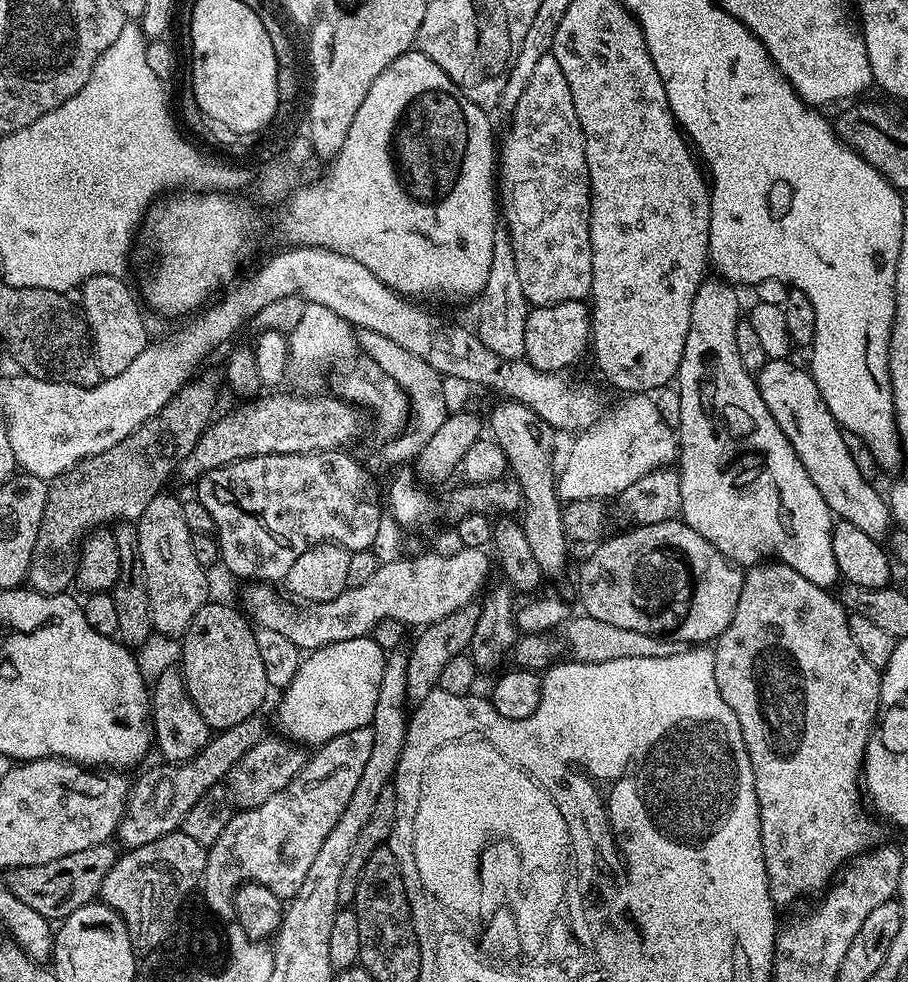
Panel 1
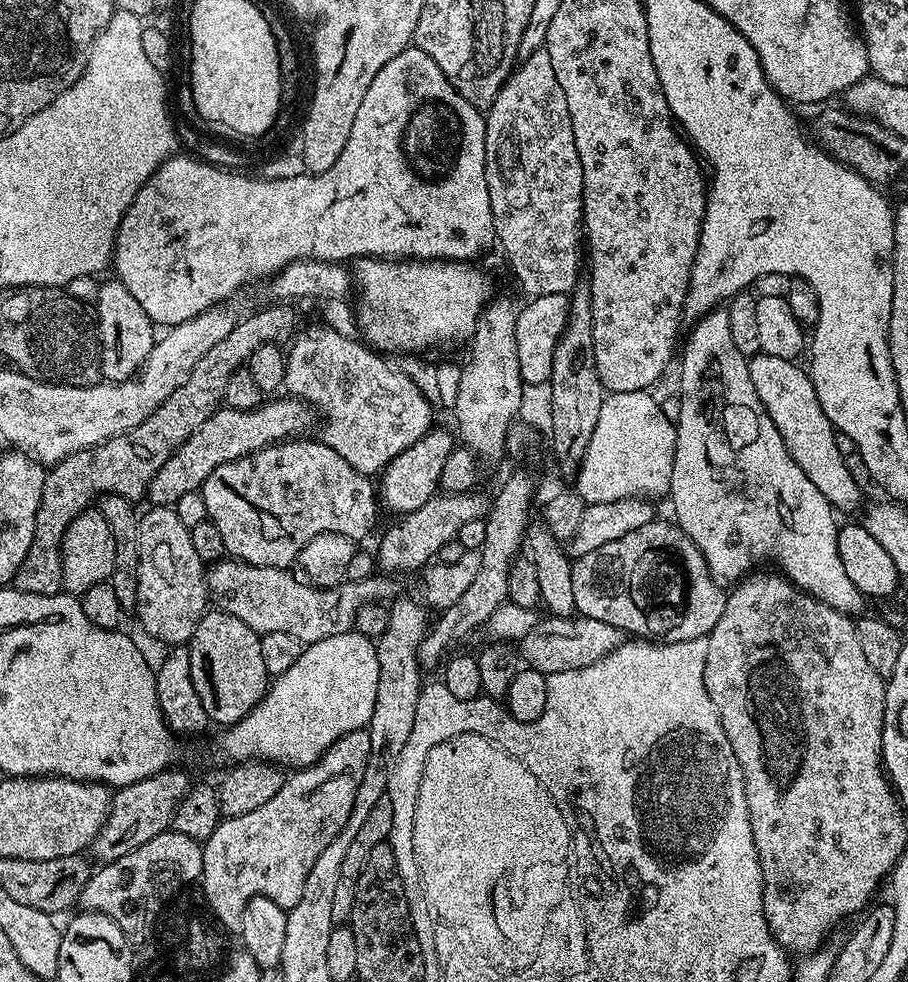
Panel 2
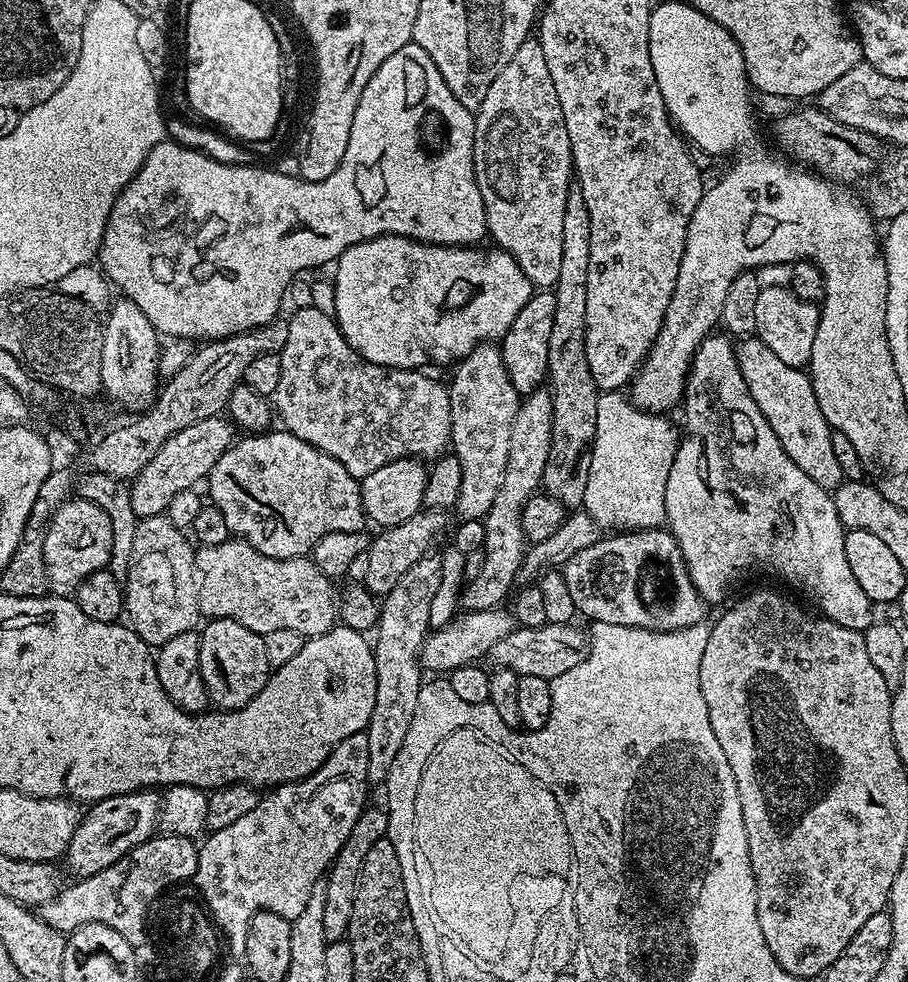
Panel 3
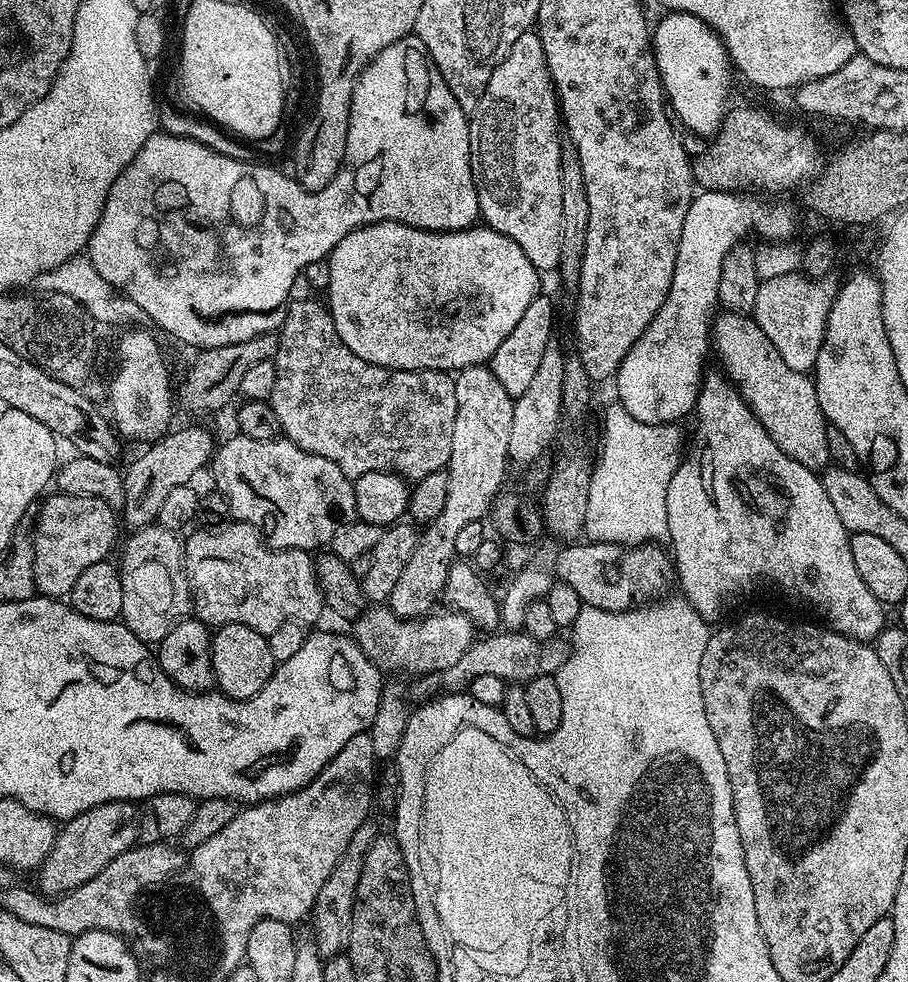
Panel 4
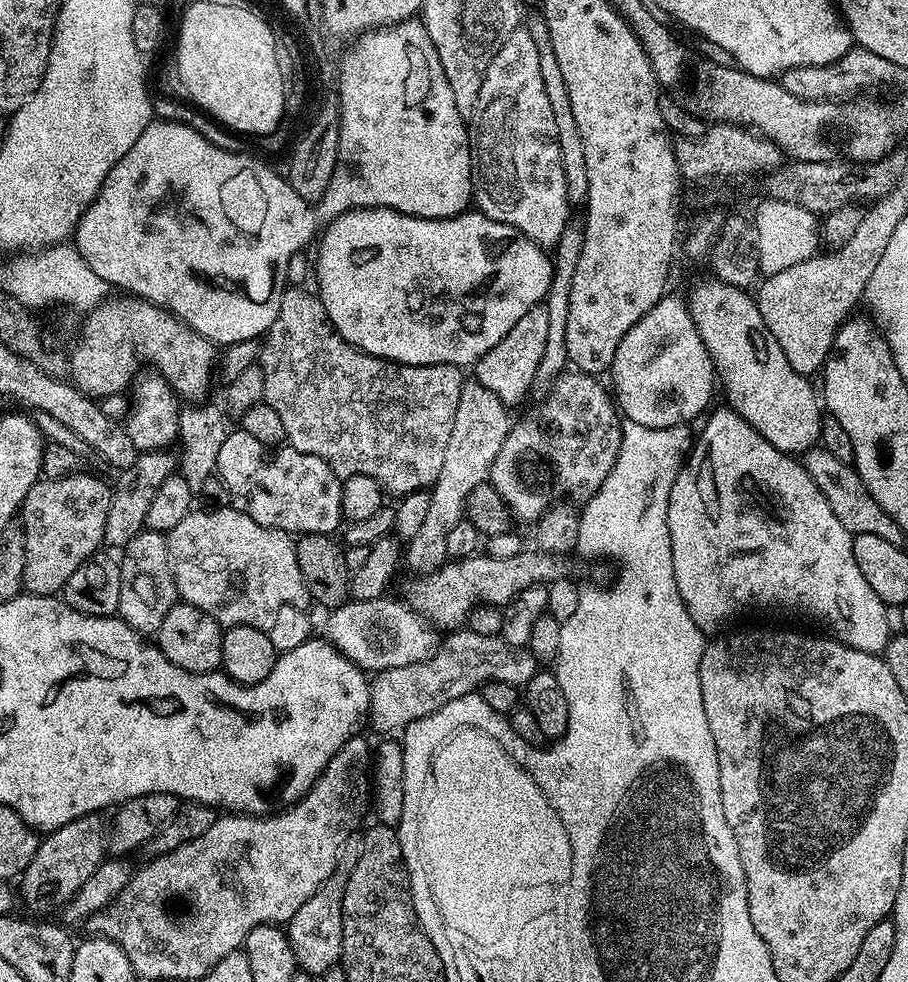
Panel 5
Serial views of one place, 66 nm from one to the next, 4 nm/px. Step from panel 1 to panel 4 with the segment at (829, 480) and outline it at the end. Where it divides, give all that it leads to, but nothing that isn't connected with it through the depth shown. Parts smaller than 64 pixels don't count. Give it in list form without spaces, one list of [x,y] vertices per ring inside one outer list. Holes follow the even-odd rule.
[[[721,311],[713,319],[710,329],[710,344],[714,349],[714,356],[720,359],[719,367],[725,376],[731,380],[732,385],[740,391],[740,396],[750,406],[750,410],[766,426],[766,434],[778,442],[778,450],[794,462],[802,462],[802,466],[813,470],[823,470],[829,467],[830,461],[827,452],[827,430],[829,423],[824,419],[822,406],[818,406],[818,394],[816,385],[805,373],[790,370],[786,366],[786,361],[780,357],[778,350],[774,350],[774,345],[770,338],[762,331],[762,326],[751,315],[739,312]]]

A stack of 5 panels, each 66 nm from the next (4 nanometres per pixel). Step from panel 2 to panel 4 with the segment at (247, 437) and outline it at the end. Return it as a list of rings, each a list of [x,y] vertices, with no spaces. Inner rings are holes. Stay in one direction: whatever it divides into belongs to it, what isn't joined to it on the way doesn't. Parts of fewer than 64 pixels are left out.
[[[180,428],[169,431],[167,436],[153,440],[148,448],[132,465],[124,477],[124,505],[119,508],[122,524],[128,530],[145,528],[155,521],[158,510],[162,508],[162,501],[174,490],[174,486],[192,484],[199,474],[200,467],[207,465],[214,455],[212,436],[204,428]]]

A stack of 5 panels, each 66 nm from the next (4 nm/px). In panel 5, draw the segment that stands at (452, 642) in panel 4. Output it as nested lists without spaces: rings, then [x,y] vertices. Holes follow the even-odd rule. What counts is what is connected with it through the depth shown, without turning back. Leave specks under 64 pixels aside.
[[[385,594],[369,600],[349,599],[340,608],[333,608],[327,613],[328,643],[368,674],[422,662],[438,647],[437,629],[408,607],[403,599],[391,600],[390,597]]]

